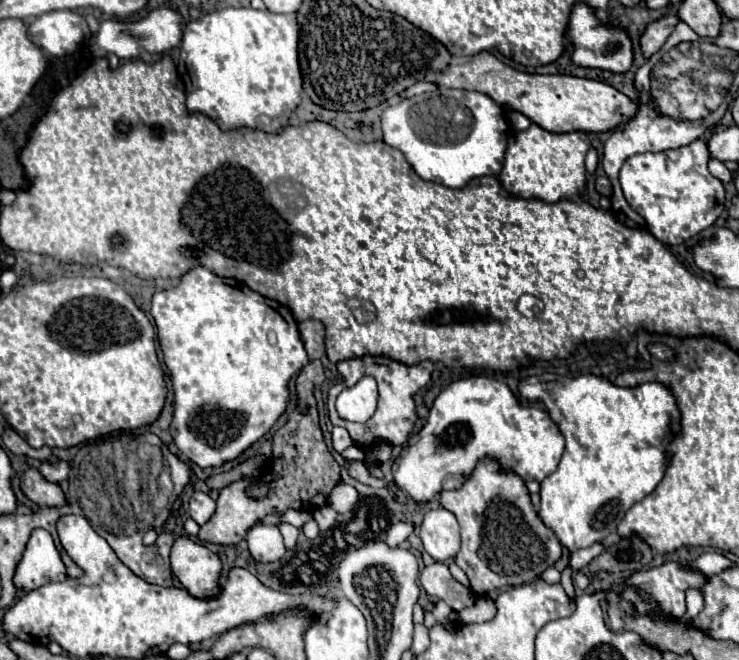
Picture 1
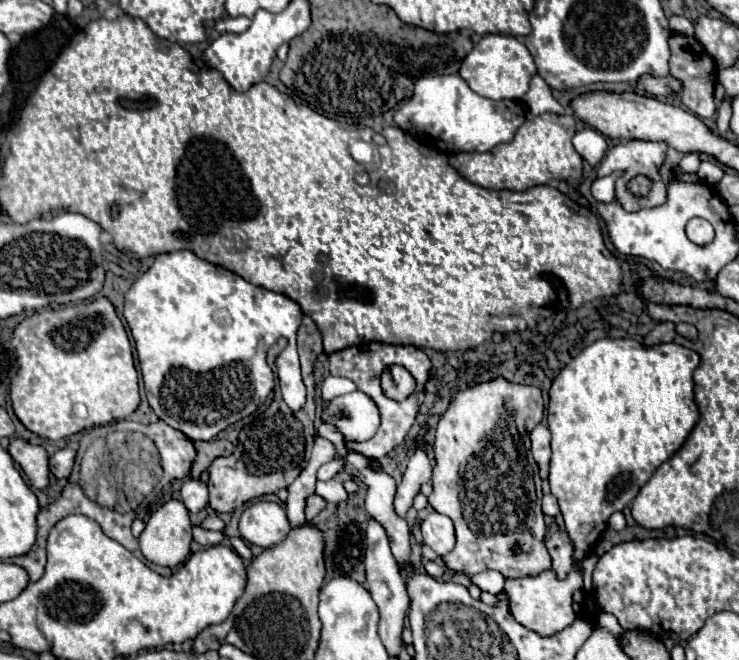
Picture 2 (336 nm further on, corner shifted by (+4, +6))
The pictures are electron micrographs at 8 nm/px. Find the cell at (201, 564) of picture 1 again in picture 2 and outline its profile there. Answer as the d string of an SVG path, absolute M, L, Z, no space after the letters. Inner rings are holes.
M168 500L162 506L158 506L150 514L138 542L140 542L142 554L148 562L158 564L158 566L168 566L168 568L182 564L190 554L190 542L192 542L192 526L190 526L186 506L178 500Z

